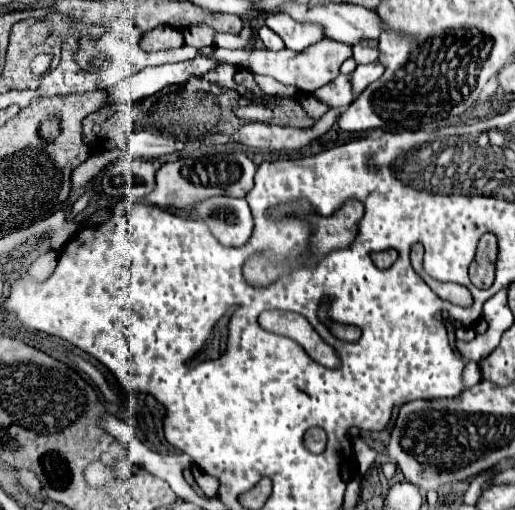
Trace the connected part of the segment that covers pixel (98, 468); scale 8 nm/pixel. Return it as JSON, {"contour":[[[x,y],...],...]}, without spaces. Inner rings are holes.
{"contour":[[[93,462],[87,470],[85,470],[85,478],[91,486],[105,486],[107,480],[115,478],[115,470],[111,470],[109,466],[105,466],[103,462]]]}

